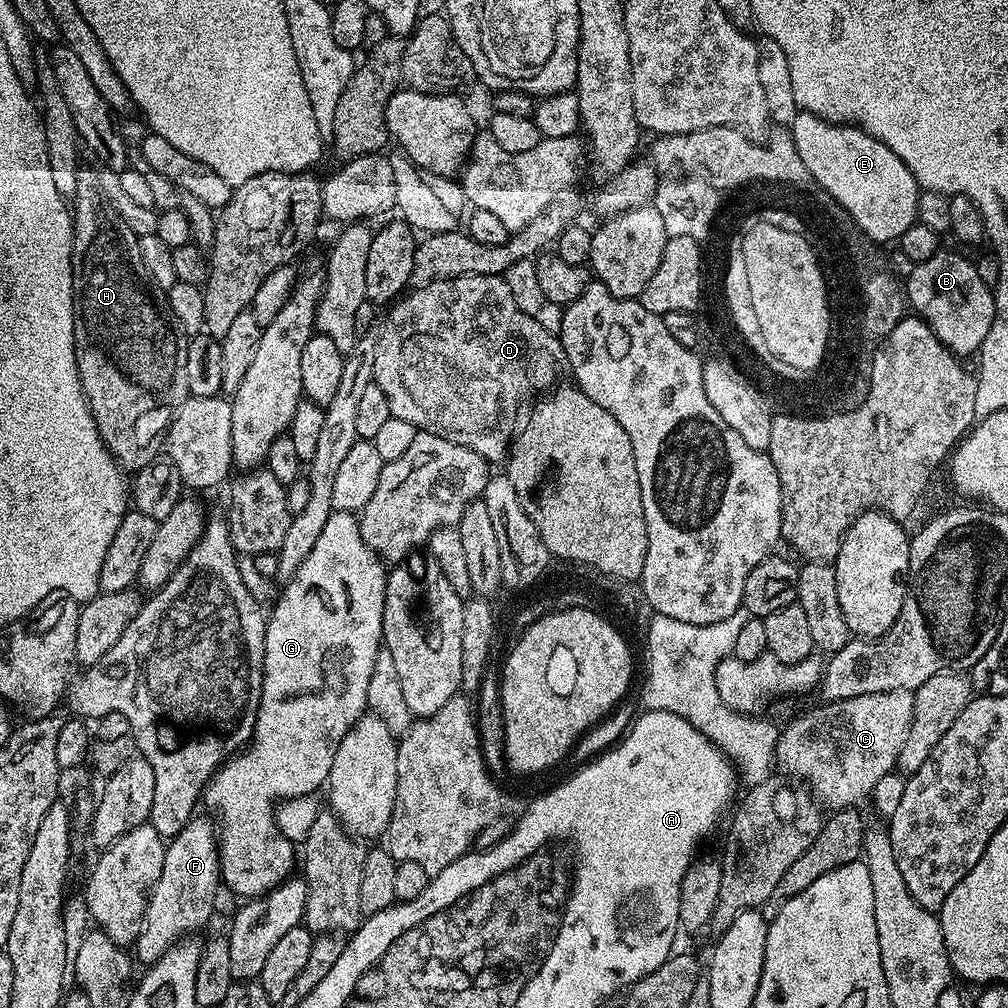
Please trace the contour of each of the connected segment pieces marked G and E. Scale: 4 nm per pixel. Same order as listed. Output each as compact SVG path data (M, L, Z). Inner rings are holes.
M333 511L332 517L326 522L318 542L314 542L314 550L296 571L292 579L284 586L284 594L280 601L272 608L272 616L267 617L264 629L264 681L260 695L260 712L256 716L256 735L239 754L232 757L221 767L220 771L212 777L208 787L204 789L203 799L208 800L212 808L221 808L224 811L224 826L218 830L218 847L220 850L220 874L225 885L229 884L240 898L255 898L264 896L285 883L293 875L292 863L297 863L298 856L292 852L276 852L282 843L282 836L277 831L276 813L274 805L277 802L289 800L292 797L306 796L315 793L319 784L323 785L330 774L330 766L334 762L336 747L346 738L346 734L365 715L368 708L368 695L366 686L370 686L370 674L374 674L374 666L378 654L382 650L384 638L384 599L388 596L388 572L376 551L366 542L360 533L360 521L351 512Z
M803 110L795 114L790 125L792 141L813 179L848 212L869 239L899 241L902 233L917 223L918 198L922 191L914 174L906 170L906 162L863 128L832 124Z

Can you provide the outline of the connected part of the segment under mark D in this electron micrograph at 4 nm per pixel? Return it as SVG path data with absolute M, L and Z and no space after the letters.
M455 276L449 280L431 280L428 284L420 284L414 288L391 305L392 313L389 314L388 321L380 332L380 341L376 344L376 357L372 360L372 372L376 375L373 376L374 383L390 398L394 397L399 415L408 419L419 431L441 436L458 446L466 446L477 452L483 460L495 462L502 459L507 454L508 448L510 452L510 441L514 436L512 419L516 416L516 407L527 396L532 396L535 392L547 393L557 383L556 375L560 372L560 363L563 365L566 360L559 335L546 330L537 320L530 318L530 314L522 311L518 302L514 300L514 294L504 276Z

